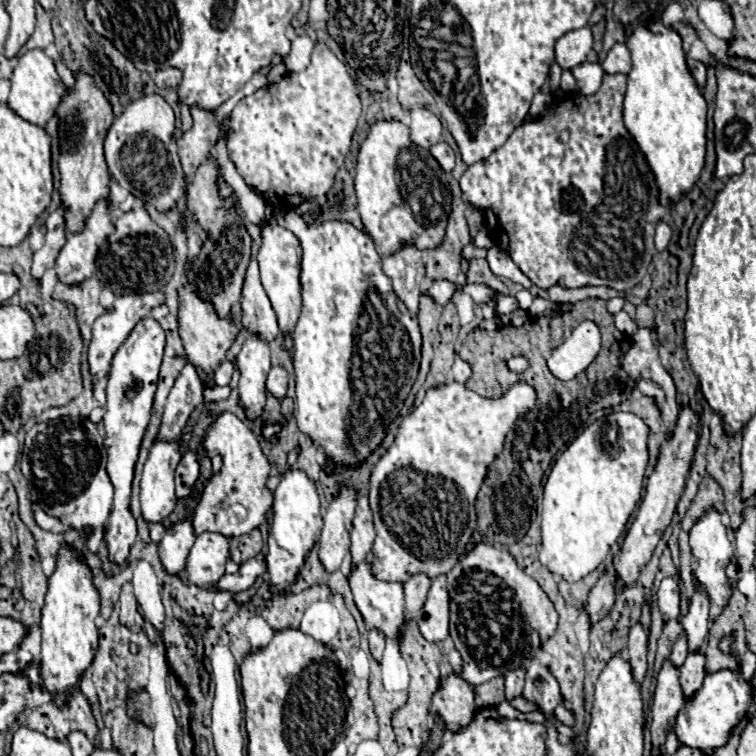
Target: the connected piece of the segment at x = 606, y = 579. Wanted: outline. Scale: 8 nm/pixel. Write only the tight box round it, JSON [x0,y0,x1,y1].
[586,571,616,623]

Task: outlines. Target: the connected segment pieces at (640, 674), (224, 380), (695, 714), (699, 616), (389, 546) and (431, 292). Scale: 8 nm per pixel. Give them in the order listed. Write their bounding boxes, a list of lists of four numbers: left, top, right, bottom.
[[628,623,648,685],[214,361,232,385],[674,669,752,749],[682,589,708,653],[370,381,536,583],[426,281,456,305]]

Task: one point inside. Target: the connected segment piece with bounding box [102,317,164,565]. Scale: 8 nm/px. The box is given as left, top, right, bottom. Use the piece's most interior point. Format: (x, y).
(133, 376)

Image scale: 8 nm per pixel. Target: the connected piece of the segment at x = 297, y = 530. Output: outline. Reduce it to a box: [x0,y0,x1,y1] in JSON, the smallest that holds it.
[266,469,322,593]

